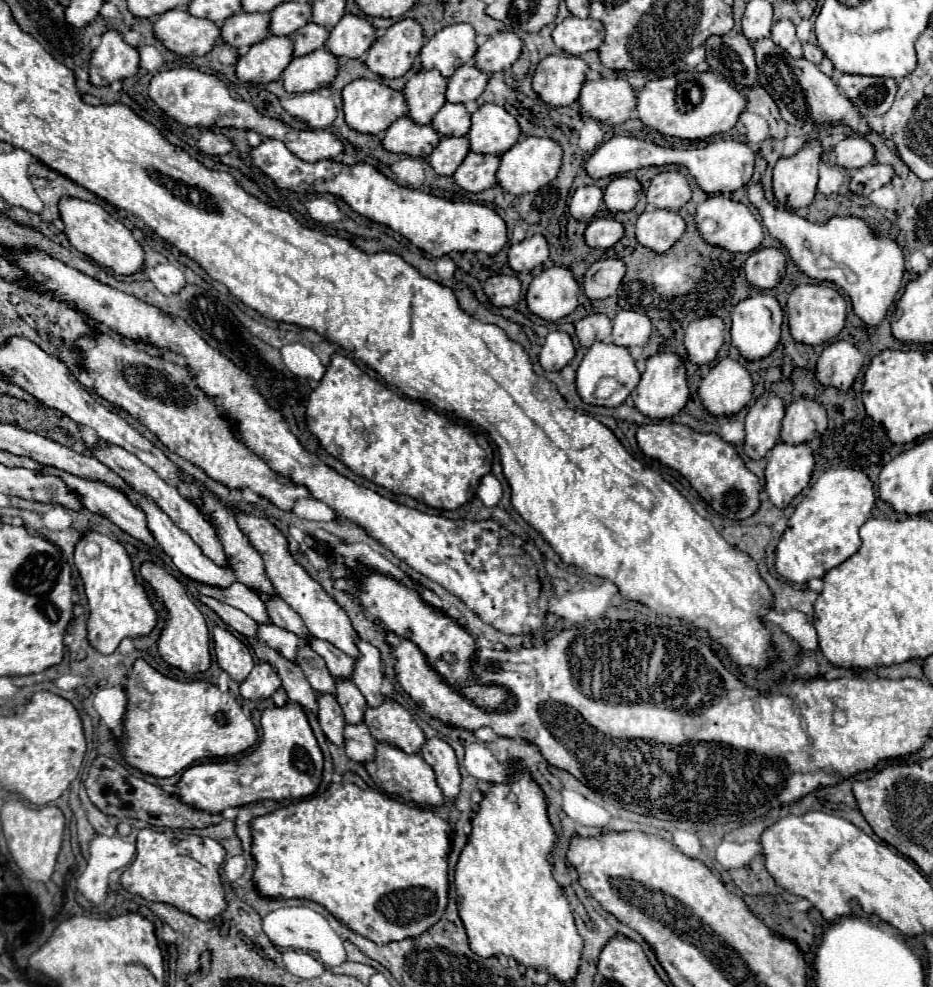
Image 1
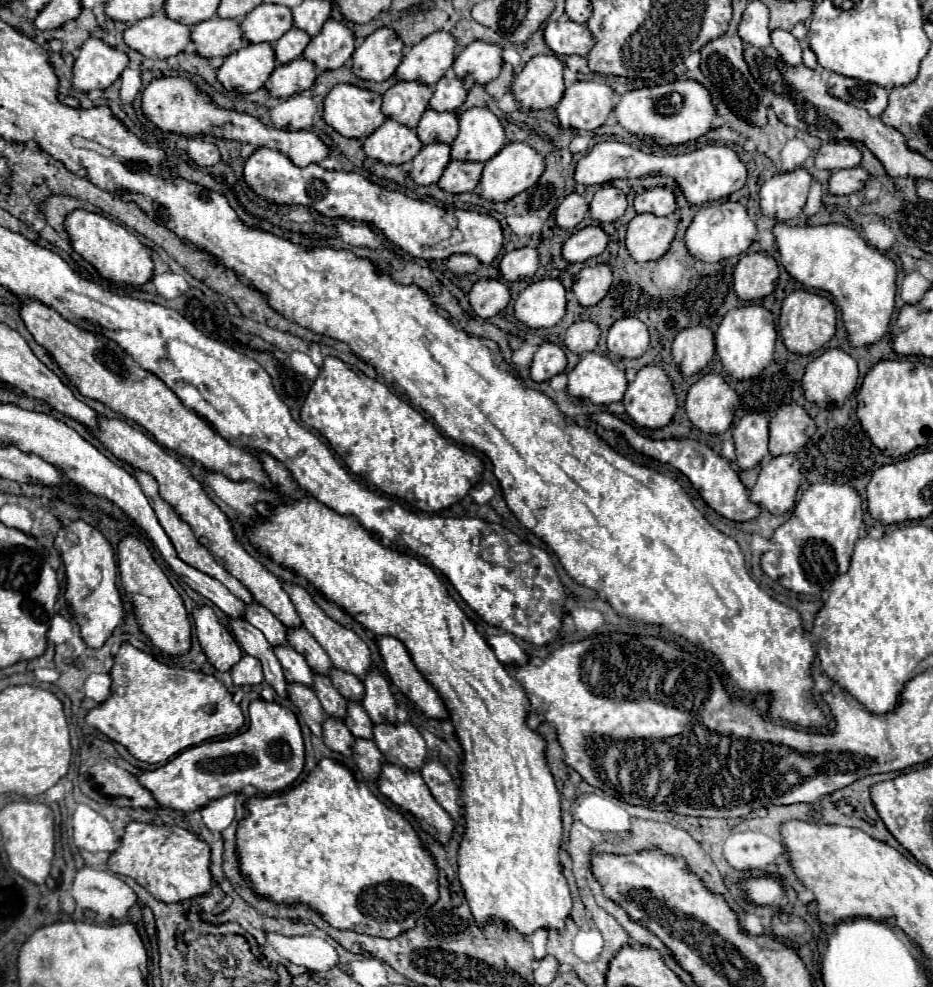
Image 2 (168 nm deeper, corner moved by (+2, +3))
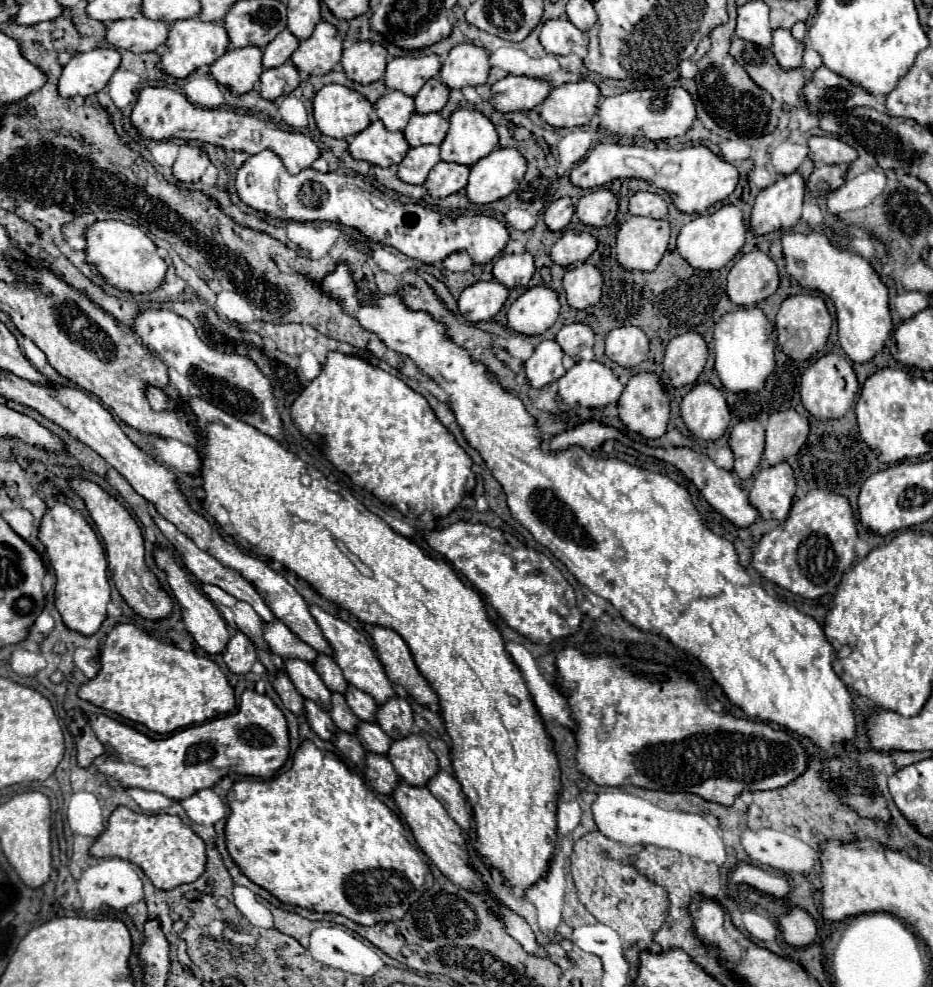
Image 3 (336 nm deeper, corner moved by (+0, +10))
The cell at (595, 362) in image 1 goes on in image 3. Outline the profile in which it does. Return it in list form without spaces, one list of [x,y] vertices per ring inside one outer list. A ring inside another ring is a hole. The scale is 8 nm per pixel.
[[[578,361],[558,379],[558,395],[572,407],[600,407],[616,403],[624,385],[610,367],[600,361]]]

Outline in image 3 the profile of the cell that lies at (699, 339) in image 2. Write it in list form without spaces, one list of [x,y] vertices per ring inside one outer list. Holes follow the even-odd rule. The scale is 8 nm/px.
[[[688,331],[674,337],[664,355],[664,371],[674,387],[694,383],[708,359],[708,343],[700,333]]]

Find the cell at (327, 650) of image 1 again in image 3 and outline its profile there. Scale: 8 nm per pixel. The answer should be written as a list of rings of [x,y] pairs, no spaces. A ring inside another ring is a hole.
[[[348,685],[344,697],[358,719],[374,719],[374,707],[378,707],[378,705],[366,691],[360,691],[360,689]]]

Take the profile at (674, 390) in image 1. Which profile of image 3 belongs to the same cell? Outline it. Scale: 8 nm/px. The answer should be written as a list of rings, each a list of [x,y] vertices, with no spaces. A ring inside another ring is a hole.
[[[638,373],[630,377],[624,393],[618,399],[618,413],[630,431],[640,433],[646,439],[662,437],[666,433],[666,423],[670,415],[670,395],[662,387],[660,377],[656,373]]]

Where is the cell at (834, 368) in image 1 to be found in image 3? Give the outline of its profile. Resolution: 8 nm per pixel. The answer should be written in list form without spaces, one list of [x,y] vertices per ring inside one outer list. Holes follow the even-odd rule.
[[[834,351],[826,353],[824,357],[810,363],[806,367],[806,371],[802,373],[802,381],[800,381],[802,403],[812,415],[818,415],[820,419],[842,417],[854,403],[856,393],[858,393],[858,379],[856,379],[856,373],[854,373],[850,361]]]

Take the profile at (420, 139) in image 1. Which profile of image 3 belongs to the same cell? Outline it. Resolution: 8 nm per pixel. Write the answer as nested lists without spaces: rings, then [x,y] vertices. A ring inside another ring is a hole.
[[[382,121],[370,123],[366,131],[360,131],[352,141],[350,141],[350,155],[354,159],[362,159],[380,167],[390,167],[398,165],[410,145],[404,139],[400,131],[390,131]]]

